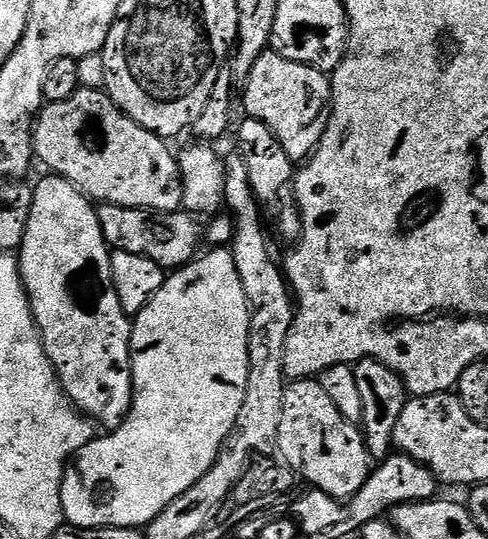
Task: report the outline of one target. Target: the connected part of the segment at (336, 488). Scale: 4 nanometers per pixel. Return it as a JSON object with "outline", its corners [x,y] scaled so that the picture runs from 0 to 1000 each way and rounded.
{"outline":[[[613,701],[586,714],[564,831],[602,881],[627,887],[639,907],[670,913],[670,920],[693,928],[723,924],[760,878],[746,803],[701,772],[678,735],[662,727],[656,707],[639,701]]]}

